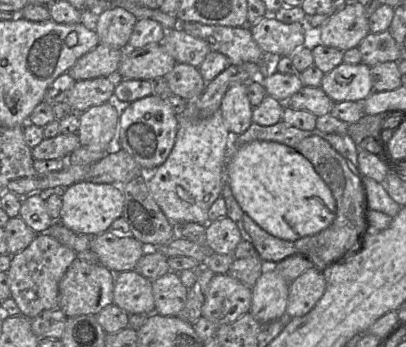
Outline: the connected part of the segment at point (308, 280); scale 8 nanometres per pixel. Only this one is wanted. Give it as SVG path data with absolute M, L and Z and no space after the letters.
M309 267L289 285L286 314L299 317L307 314L319 301L326 289L326 276Z

